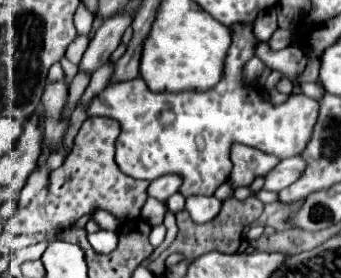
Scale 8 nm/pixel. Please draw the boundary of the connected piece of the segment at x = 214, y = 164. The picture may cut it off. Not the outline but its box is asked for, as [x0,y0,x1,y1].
[89,22,319,198]

